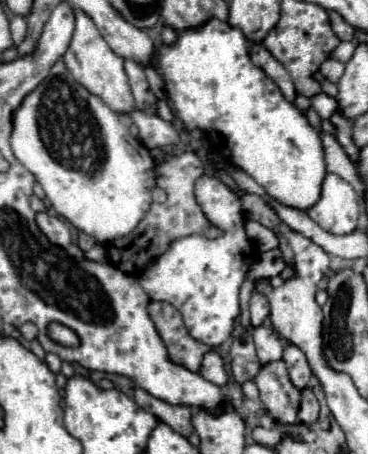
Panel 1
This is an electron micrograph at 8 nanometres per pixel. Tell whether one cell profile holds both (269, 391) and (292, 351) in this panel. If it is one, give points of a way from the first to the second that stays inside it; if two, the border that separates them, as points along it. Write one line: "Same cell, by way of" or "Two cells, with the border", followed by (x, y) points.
Two cells, with the border (281, 360), (284, 360), (286, 362), (288, 373), (290, 376), (290, 381), (292, 381), (292, 383), (300, 390)

